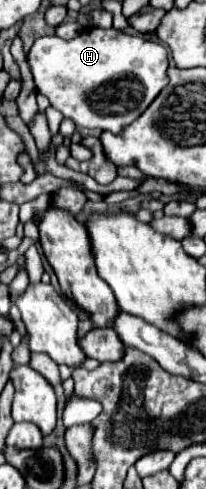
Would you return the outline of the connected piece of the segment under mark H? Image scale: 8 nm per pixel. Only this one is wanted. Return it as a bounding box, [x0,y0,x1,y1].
[26,28,168,134]

